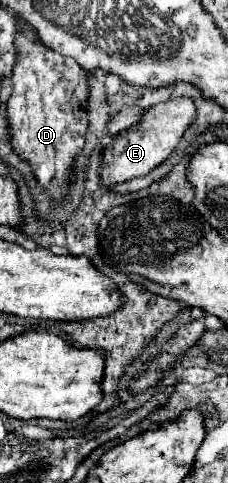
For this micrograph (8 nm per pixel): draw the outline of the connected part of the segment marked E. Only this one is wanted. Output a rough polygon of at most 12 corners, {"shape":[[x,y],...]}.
{"shape":[[187,97],[149,107],[103,145],[113,187],[161,165],[195,119]]}

